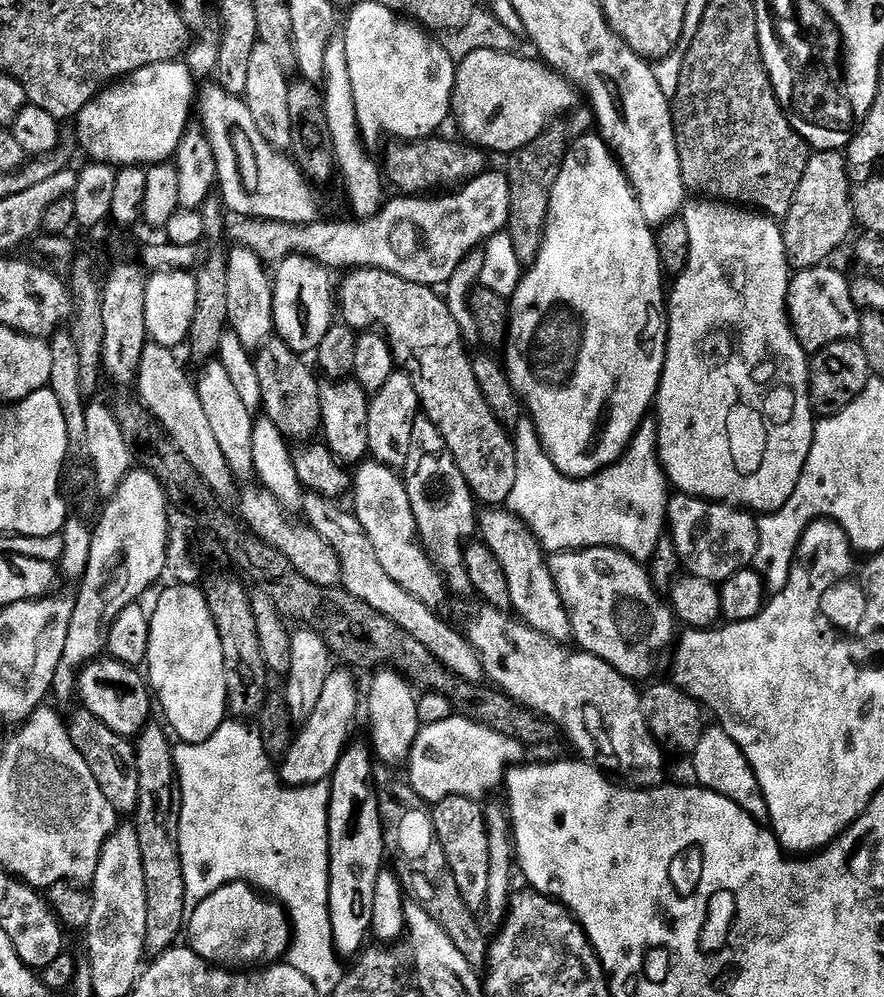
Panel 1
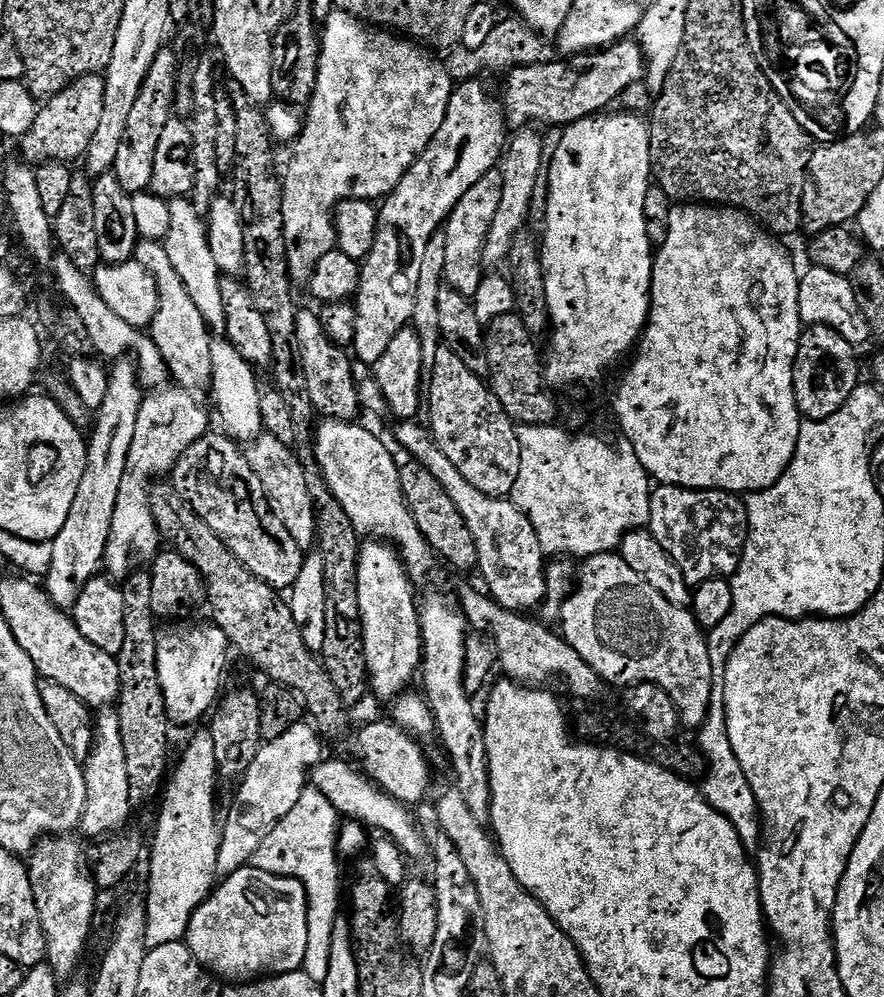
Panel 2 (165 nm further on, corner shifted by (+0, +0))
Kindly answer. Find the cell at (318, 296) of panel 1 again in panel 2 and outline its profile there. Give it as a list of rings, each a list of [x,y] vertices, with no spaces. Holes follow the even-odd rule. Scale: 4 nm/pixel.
[[[333,10],[322,22],[322,35],[320,36],[320,65],[318,66],[318,82],[312,95],[311,104],[306,108],[306,119],[303,121],[300,134],[294,141],[296,149],[292,152],[292,161],[288,164],[288,173],[283,173],[284,197],[282,198],[282,218],[284,219],[284,233],[286,234],[286,258],[288,259],[288,272],[292,276],[293,285],[307,285],[308,280],[314,274],[314,266],[319,259],[330,254],[337,247],[336,222],[334,213],[343,200],[379,201],[398,186],[398,182],[406,174],[408,167],[416,161],[426,150],[426,146],[438,134],[438,126],[446,118],[446,106],[452,97],[454,87],[453,80],[444,69],[443,63],[432,56],[431,51],[425,50],[419,43],[408,38],[401,38],[388,30],[381,30],[376,26],[369,26],[357,16],[351,16],[339,10]]]

